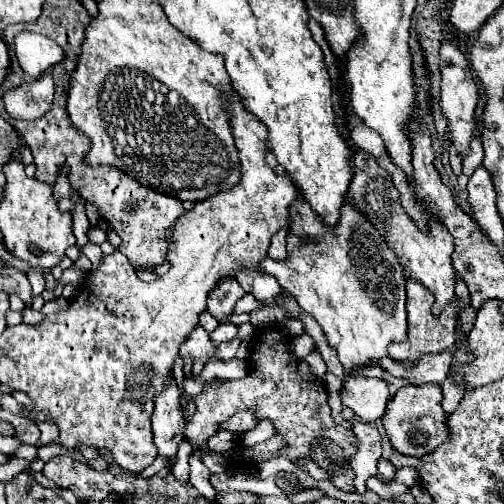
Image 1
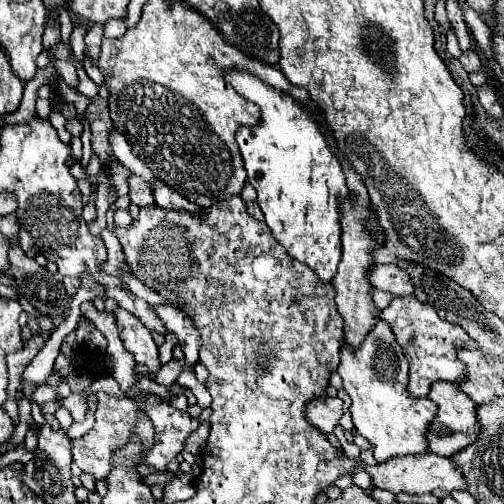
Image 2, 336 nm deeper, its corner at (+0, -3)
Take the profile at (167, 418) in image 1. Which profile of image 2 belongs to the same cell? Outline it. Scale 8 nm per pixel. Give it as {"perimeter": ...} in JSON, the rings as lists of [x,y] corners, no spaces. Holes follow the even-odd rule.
{"perimeter":[[[117,307],[113,313],[117,317],[117,325],[121,329],[121,341],[125,349],[135,357],[139,365],[147,367],[147,377],[155,381],[155,375],[163,363],[159,361],[159,349],[151,337],[151,331],[135,315],[131,315],[121,307]]]}

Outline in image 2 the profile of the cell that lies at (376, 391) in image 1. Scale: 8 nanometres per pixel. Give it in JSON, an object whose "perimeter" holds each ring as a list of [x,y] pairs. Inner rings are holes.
{"perimeter":[[[319,397],[307,405],[307,419],[323,433],[331,433],[343,417],[343,401],[339,397]]]}

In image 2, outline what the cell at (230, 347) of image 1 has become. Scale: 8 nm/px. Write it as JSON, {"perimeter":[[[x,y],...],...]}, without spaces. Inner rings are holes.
{"perimeter":[[[171,359],[159,369],[159,385],[173,385],[177,375],[183,371],[185,359]]]}

